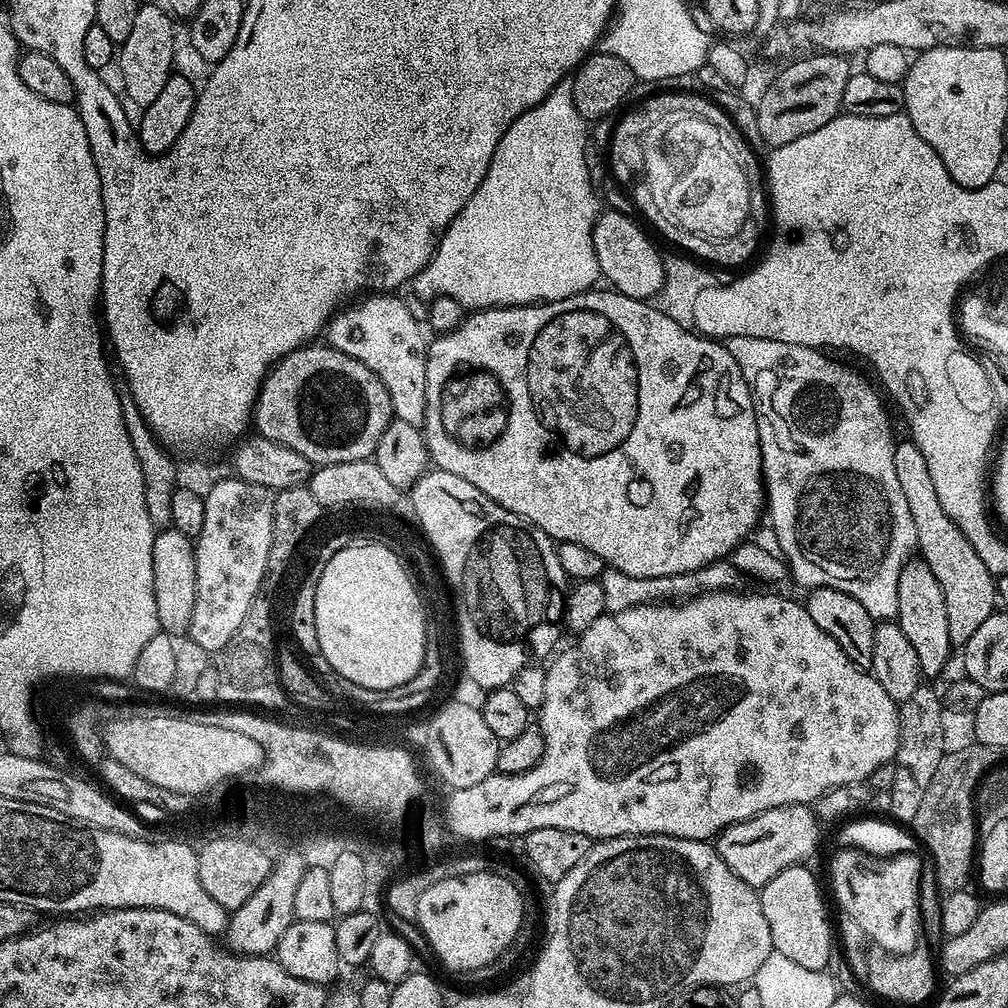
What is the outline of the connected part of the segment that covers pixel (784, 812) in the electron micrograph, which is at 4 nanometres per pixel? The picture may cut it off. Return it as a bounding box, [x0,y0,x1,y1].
[714,804,820,890]

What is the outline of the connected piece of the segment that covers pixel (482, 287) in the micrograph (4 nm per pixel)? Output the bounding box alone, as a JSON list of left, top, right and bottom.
[410,82,601,310]

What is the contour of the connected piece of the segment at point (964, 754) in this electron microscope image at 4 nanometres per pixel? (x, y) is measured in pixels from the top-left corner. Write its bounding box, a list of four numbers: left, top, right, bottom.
[910,742,1002,893]

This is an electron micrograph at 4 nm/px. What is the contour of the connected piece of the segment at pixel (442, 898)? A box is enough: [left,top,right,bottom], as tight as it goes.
[415,871,524,972]

